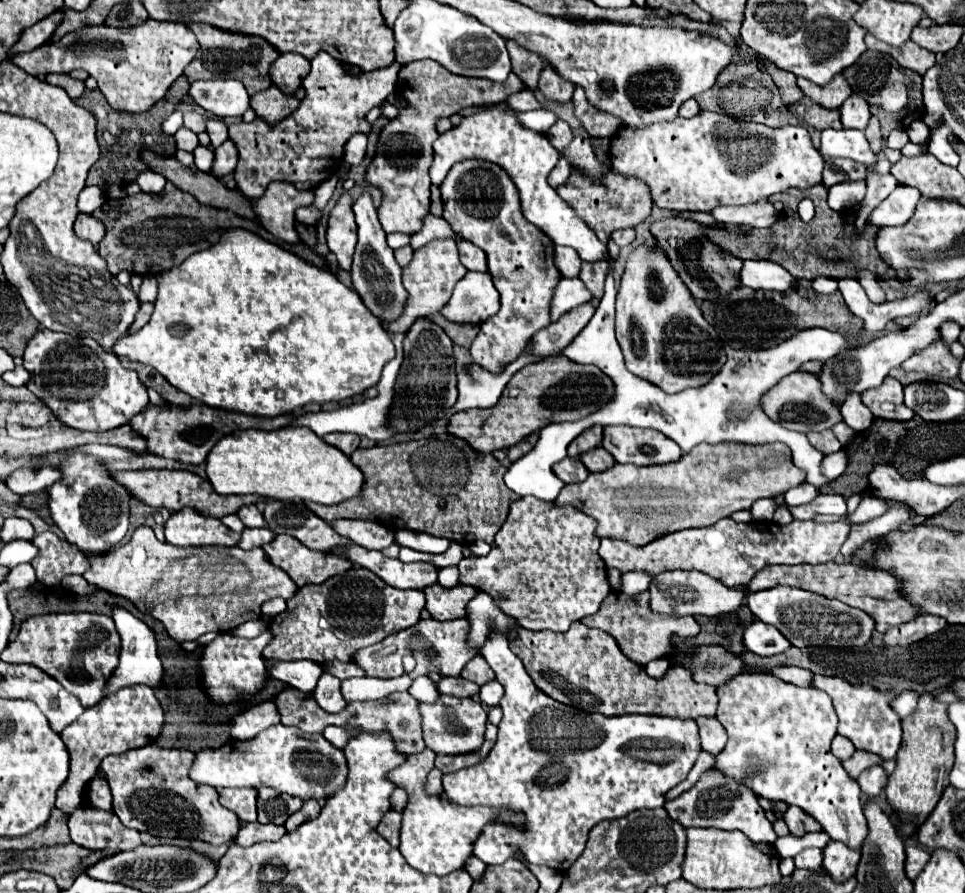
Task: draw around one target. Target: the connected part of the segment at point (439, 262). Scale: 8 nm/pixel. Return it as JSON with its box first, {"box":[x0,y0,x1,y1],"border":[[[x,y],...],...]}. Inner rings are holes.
{"box":[389,240,467,332],"border":[[[433,240],[427,246],[413,252],[413,260],[403,268],[403,286],[407,290],[407,302],[401,318],[389,324],[391,332],[407,332],[417,318],[431,316],[439,312],[451,298],[453,286],[467,274],[467,268],[459,262],[457,240]]]}

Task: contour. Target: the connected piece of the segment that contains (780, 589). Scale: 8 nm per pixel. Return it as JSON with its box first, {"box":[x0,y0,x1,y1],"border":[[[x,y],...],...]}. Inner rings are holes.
{"box":[747,586,875,648],"border":[[[775,586],[755,594],[747,594],[747,606],[765,624],[775,626],[797,648],[831,646],[855,648],[865,646],[875,630],[875,622],[859,608],[851,608],[839,600],[829,600],[821,594],[805,592],[791,586]],[[769,614],[769,616],[767,616]]]}

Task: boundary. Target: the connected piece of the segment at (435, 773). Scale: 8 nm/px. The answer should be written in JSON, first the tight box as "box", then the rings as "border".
{"box":[425,768,443,796],"border":[[[433,768],[431,772],[429,772],[429,776],[427,776],[427,786],[425,786],[425,790],[429,792],[429,794],[433,794],[433,796],[437,796],[437,794],[443,794],[443,786],[441,786],[441,770],[437,770],[437,768]]]}

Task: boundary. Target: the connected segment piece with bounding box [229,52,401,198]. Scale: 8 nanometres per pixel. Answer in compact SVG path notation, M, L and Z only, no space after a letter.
M319 52L311 60L311 72L303 80L307 94L291 116L275 126L269 126L261 118L229 126L229 138L239 152L239 162L233 172L237 188L245 196L257 198L275 180L291 182L297 190L313 190L333 176L339 162L343 162L343 146L347 140L357 132L371 132L371 124L365 116L373 106L381 106L385 98L395 92L399 68L401 66L395 62L389 68L351 74L341 62Z

